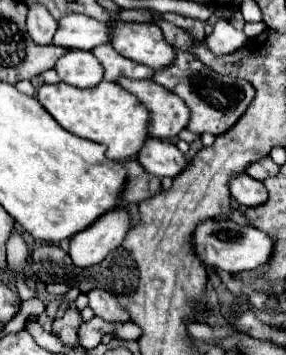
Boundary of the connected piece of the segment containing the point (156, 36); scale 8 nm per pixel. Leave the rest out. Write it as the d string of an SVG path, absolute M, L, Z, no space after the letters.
M107 20L107 24L109 42L121 56L153 70L173 62L175 50L167 44L157 24L123 24L121 20Z

